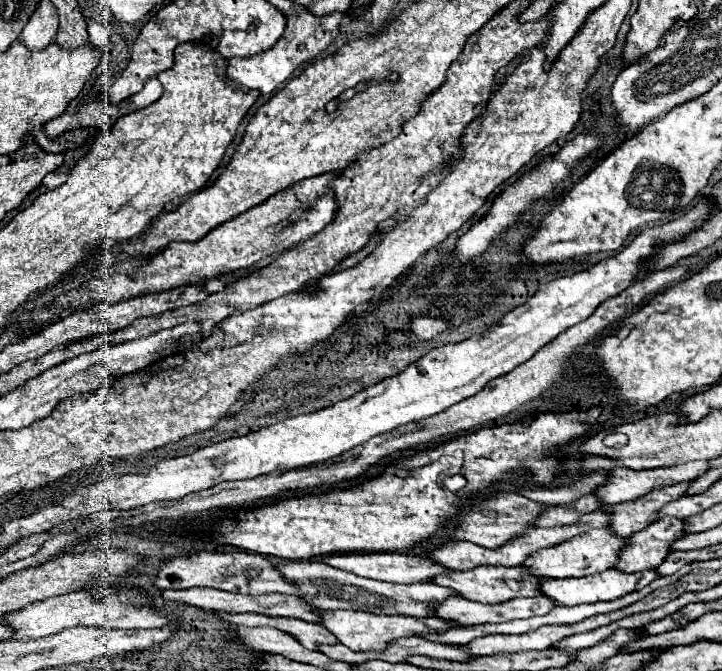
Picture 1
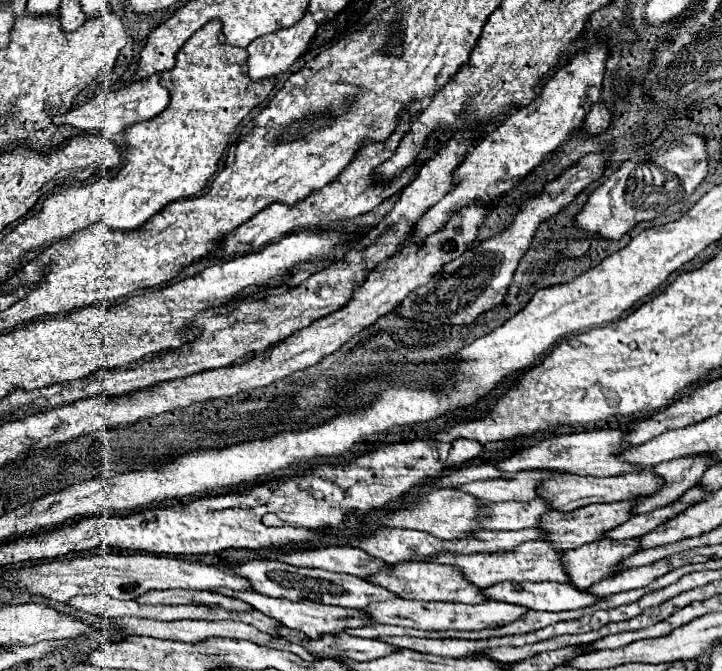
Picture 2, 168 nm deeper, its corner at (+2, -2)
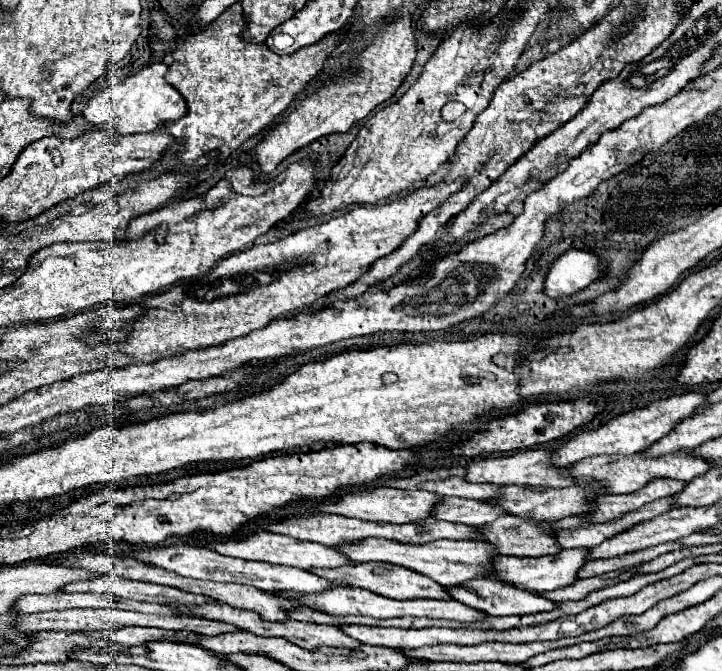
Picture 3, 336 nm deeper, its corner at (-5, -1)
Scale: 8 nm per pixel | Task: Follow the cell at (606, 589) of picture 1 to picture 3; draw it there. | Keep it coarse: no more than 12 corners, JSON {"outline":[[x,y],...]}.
{"outline":[[496,579],[446,587],[486,615],[552,611],[556,603]]}

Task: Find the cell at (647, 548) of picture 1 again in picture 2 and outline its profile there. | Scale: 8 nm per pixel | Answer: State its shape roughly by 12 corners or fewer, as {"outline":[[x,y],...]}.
{"outline":[[599,540],[563,556],[571,584],[617,576],[641,540]]}

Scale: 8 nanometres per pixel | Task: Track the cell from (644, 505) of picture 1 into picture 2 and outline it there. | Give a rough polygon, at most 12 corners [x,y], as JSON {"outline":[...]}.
{"outline":[[633,500],[553,510],[541,528],[569,550],[607,538],[631,518]]}

